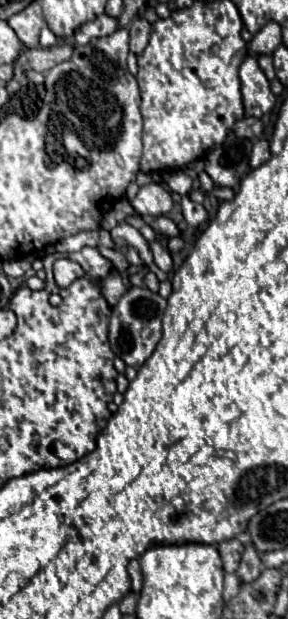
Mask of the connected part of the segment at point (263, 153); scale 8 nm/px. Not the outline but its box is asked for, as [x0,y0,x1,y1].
[250,140,270,168]

